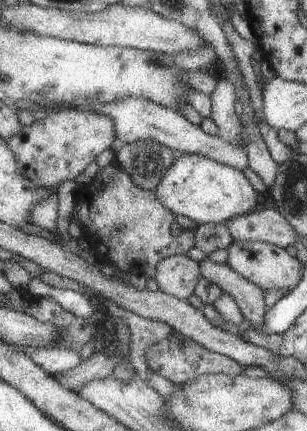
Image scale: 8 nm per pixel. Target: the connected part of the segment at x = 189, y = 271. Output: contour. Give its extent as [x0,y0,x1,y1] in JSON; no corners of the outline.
[154,255,202,300]

